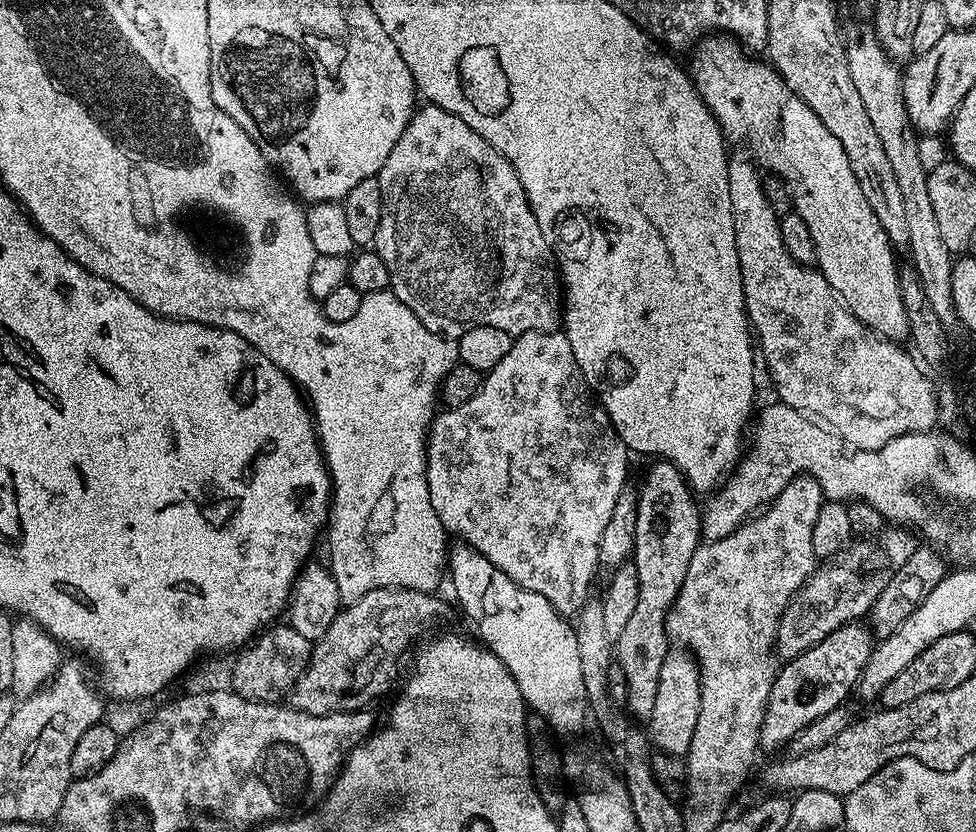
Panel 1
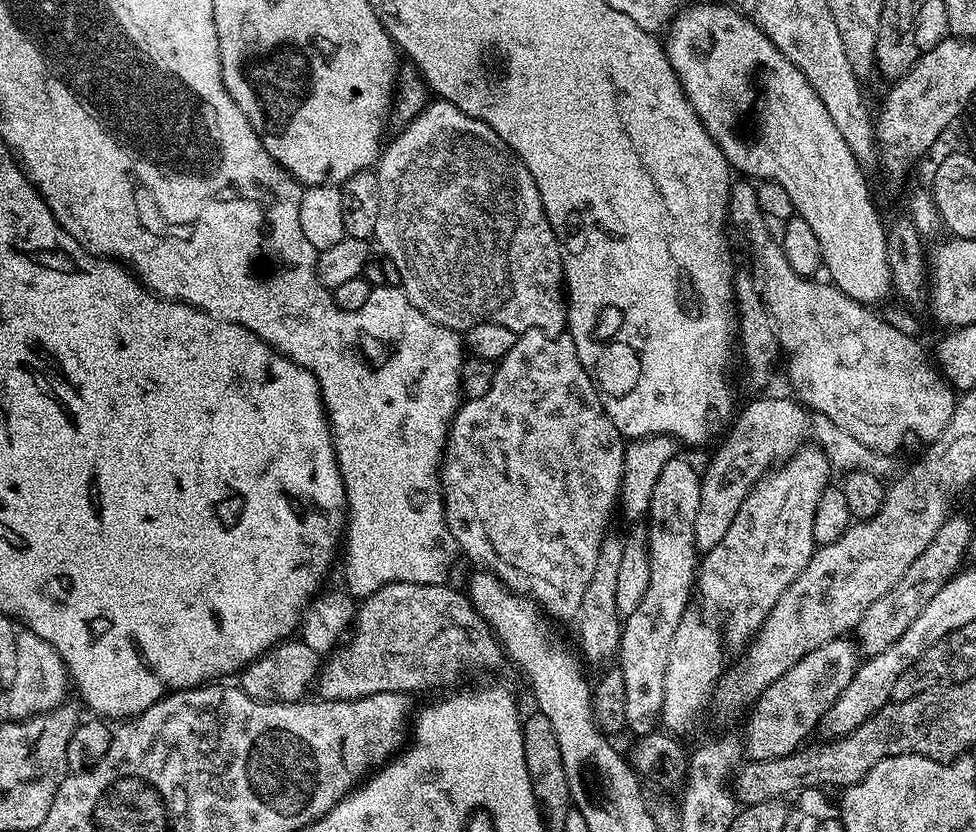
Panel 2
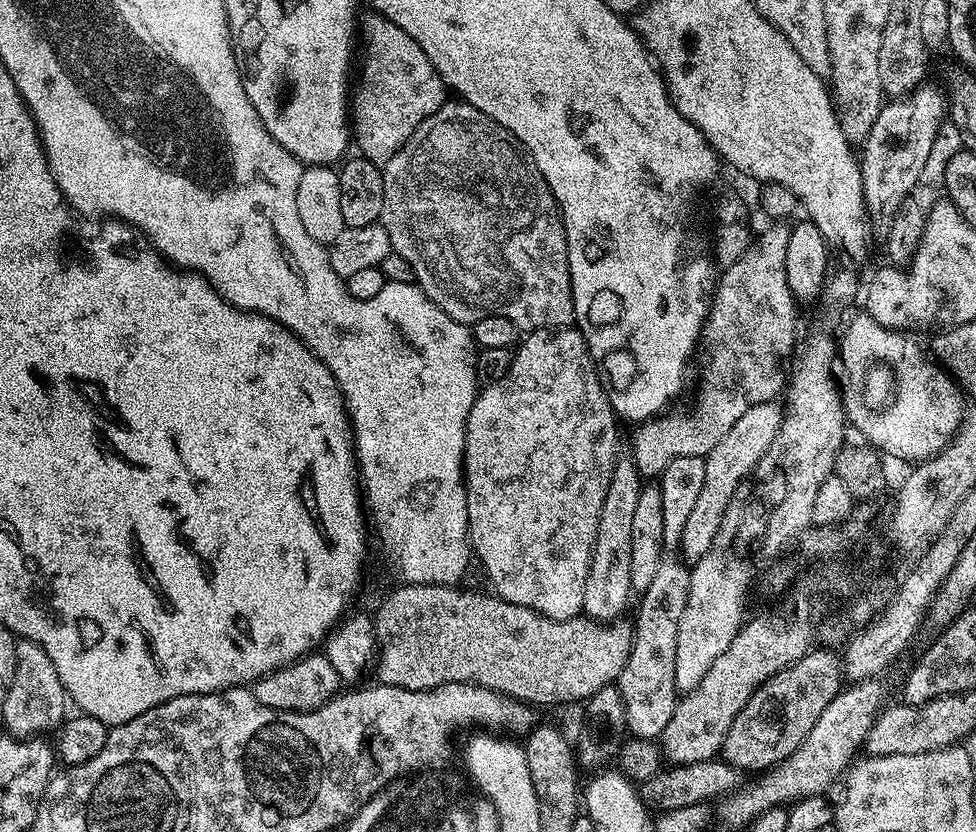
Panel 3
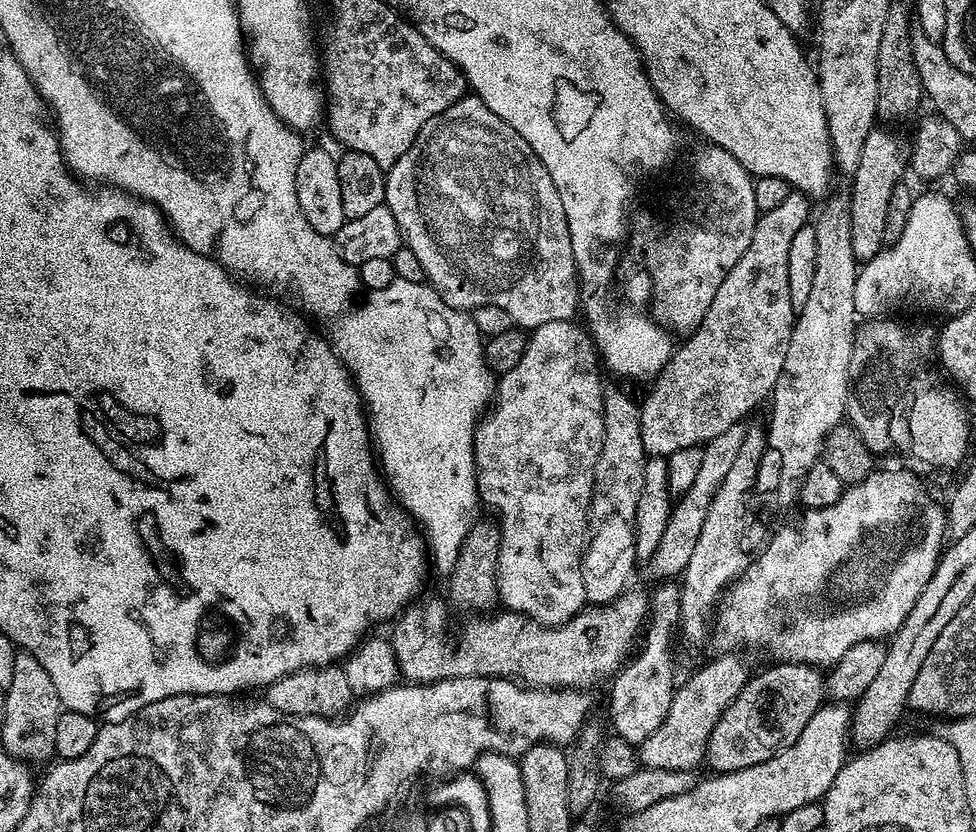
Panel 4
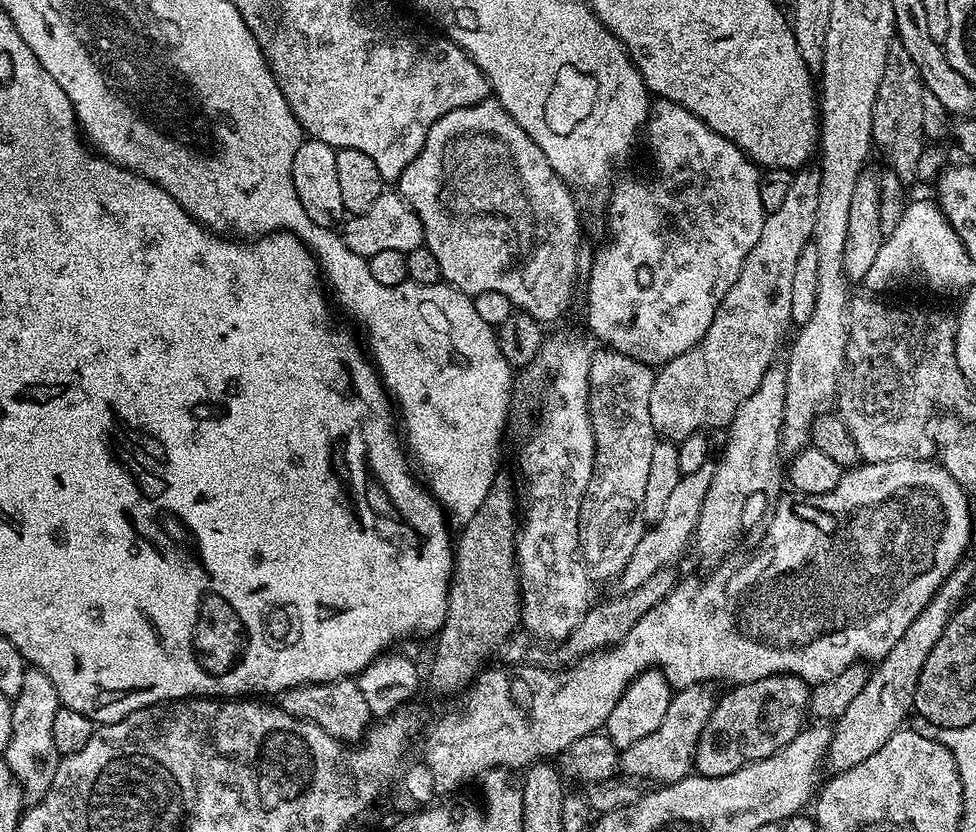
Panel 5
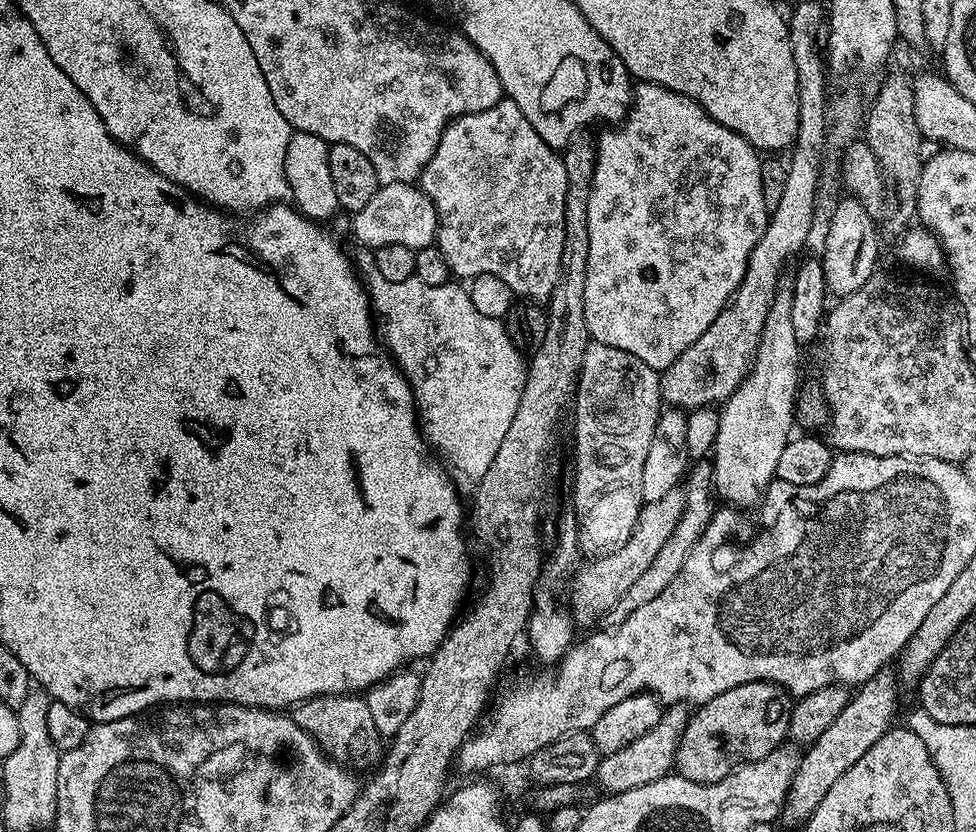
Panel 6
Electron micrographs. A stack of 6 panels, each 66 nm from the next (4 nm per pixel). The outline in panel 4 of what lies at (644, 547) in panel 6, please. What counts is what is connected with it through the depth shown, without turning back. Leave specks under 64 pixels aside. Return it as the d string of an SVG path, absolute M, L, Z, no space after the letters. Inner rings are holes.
M739 422L703 445L702 466L694 477L694 483L690 486L690 490L686 490L683 496L673 503L666 532L658 542L658 550L654 550L652 557L643 565L645 574L652 579L652 582L671 581L686 570L690 562L690 553L694 551L694 545L698 542L698 534L702 534L702 522L706 522L706 510L710 510L710 502L718 486L722 486L722 478L726 478L730 466L734 464L734 458L738 458L738 450L744 441L745 431L745 425Z

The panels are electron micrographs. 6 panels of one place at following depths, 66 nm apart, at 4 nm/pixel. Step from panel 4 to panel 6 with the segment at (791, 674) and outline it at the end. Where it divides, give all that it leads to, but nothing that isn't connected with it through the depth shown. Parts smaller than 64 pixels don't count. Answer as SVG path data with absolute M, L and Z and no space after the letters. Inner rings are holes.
M768 680L746 682L710 698L689 715L676 751L675 771L690 782L713 784L726 778L740 764L766 758L788 740L794 700L779 684Z

